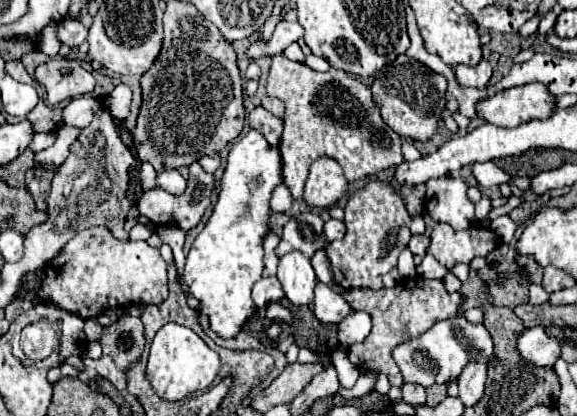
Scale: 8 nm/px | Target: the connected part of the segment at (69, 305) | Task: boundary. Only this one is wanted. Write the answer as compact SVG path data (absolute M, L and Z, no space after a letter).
M88 228L66 242L66 248L46 264L38 296L84 320L96 318L98 312L106 312L106 308L162 304L168 296L166 262L160 256L160 250L152 248L148 242L114 240L108 228Z

